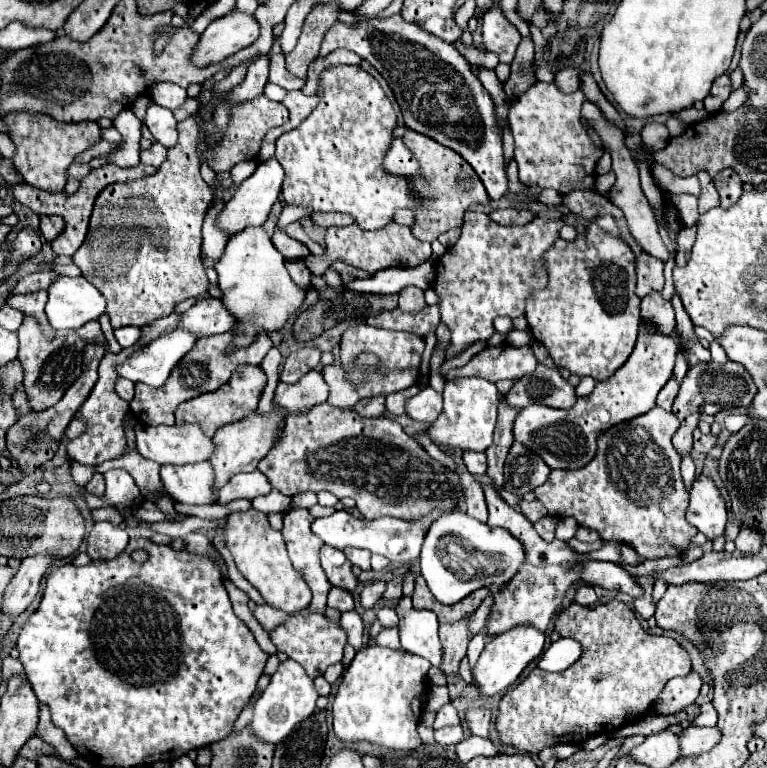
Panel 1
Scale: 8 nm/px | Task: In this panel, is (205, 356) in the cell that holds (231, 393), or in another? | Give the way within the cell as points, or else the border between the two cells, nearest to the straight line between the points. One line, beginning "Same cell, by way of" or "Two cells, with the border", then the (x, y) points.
Two cells, with the border (176, 409), (177, 405), (186, 400), (219, 390), (220, 386), (225, 386), (230, 381), (230, 378), (238, 372), (239, 367), (245, 365), (260, 366)

